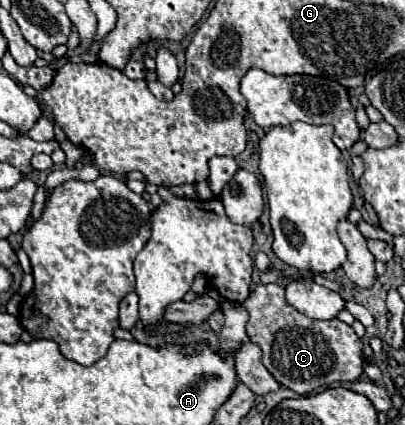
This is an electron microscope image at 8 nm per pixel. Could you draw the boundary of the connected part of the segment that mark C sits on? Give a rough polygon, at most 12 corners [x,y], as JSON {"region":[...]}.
{"region":[[280,285],[242,303],[248,337],[298,395],[364,373],[362,341],[340,319],[314,321]]}

